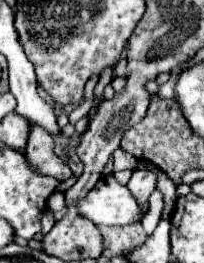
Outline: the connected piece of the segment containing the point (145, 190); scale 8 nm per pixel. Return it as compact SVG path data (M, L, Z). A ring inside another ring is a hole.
M135 169L131 181L127 183L133 197L143 205L147 203L149 195L155 191L155 185L157 185L157 173L151 169Z

